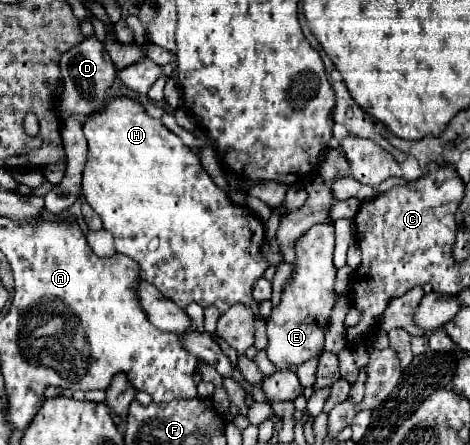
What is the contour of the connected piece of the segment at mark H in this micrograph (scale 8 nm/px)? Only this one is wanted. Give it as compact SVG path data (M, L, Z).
M114 97L106 101L104 111L90 115L84 121L82 131L88 141L82 195L102 217L104 229L114 235L116 251L132 257L140 265L144 281L152 283L166 299L172 299L180 307L196 301L202 307L216 305L220 313L224 313L234 303L246 303L256 311L252 285L268 267L260 253L264 227L256 217L250 219L248 207L230 201L226 191L222 191L206 173L198 155L166 129L160 119L148 117L142 103L130 97Z

